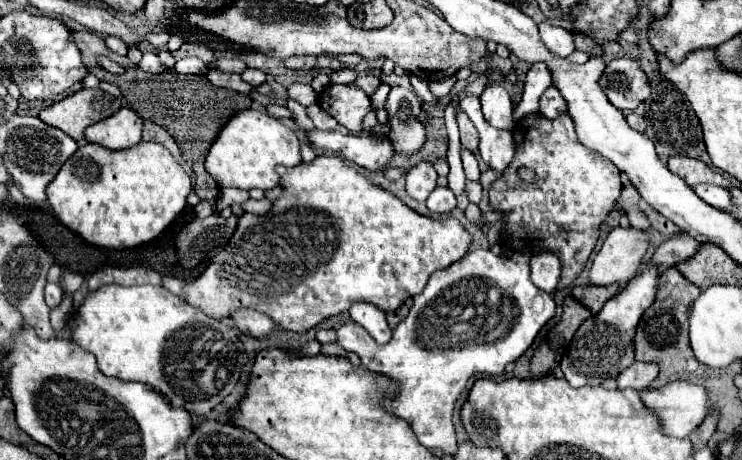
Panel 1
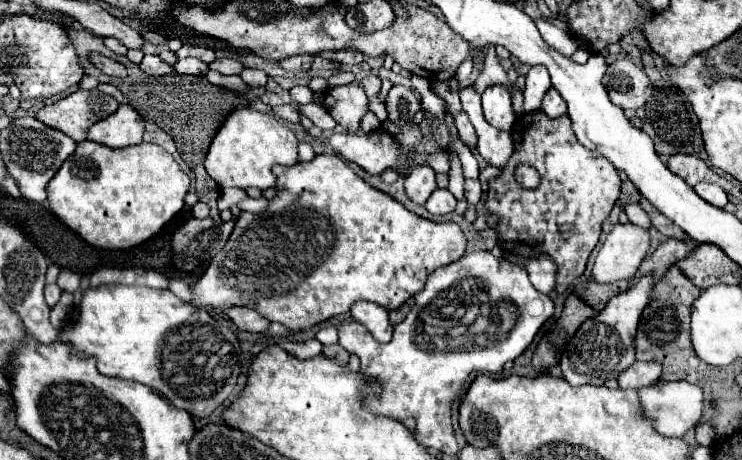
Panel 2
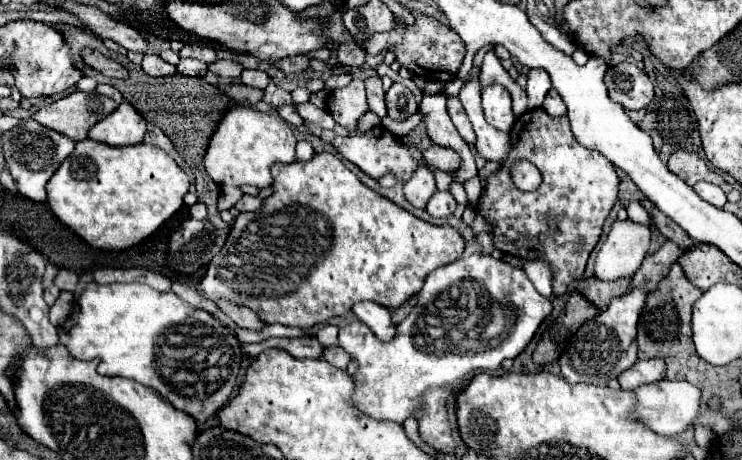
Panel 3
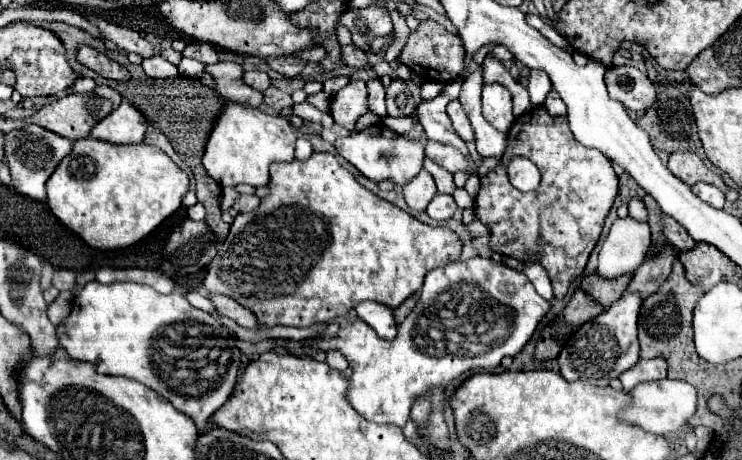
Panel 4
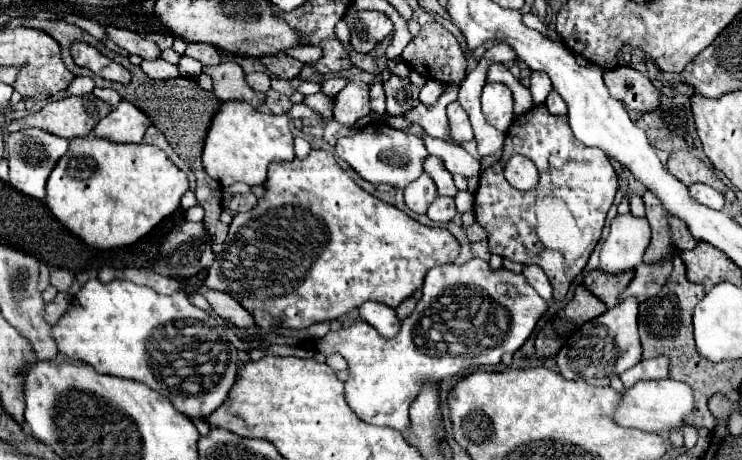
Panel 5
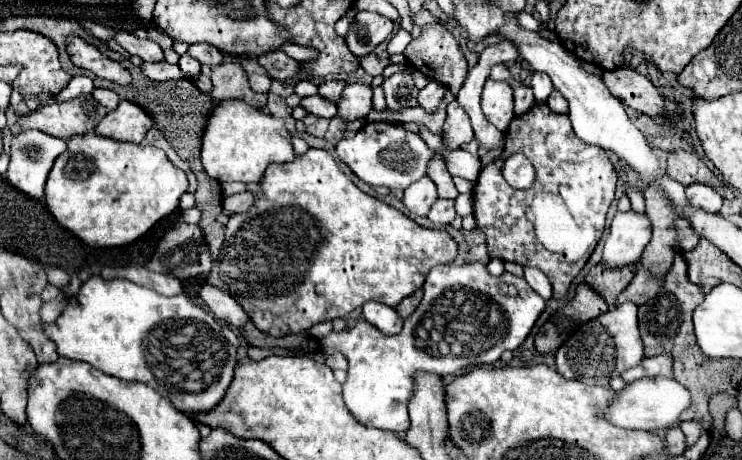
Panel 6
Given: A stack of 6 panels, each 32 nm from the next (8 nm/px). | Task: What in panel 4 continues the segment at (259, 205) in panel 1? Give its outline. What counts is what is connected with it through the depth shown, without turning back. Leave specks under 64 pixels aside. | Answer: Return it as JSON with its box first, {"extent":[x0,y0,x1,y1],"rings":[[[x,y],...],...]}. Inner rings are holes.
{"extent":[232,194,260,212],"rings":[[[240,194],[236,200],[234,200],[234,204],[232,204],[232,208],[236,210],[236,212],[250,212],[250,210],[254,210],[256,206],[260,204],[260,200],[258,200],[258,196],[254,196],[254,194]]]}

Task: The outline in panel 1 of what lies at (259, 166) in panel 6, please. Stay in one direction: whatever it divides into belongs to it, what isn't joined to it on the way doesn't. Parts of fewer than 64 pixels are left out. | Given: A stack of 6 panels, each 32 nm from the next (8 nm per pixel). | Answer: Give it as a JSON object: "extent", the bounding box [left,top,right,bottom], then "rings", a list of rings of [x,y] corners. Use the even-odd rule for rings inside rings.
{"extent":[206,110,300,190],"rings":[[[244,110],[236,112],[232,120],[222,128],[220,136],[212,144],[208,156],[206,156],[206,172],[218,182],[220,188],[260,188],[260,190],[270,190],[278,186],[278,174],[274,168],[278,164],[286,166],[296,166],[300,164],[300,142],[282,120],[270,116],[268,112],[258,112],[258,110]]]}

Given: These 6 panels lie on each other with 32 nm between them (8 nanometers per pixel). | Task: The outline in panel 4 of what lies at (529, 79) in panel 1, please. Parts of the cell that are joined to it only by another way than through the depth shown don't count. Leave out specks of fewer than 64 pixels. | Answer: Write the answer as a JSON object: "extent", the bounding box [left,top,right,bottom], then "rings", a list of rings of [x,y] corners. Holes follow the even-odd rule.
{"extent":[528,70,552,106],"rings":[[[532,70],[530,72],[530,84],[528,84],[528,92],[530,92],[530,102],[532,106],[540,106],[546,100],[546,94],[550,92],[552,82],[550,78],[542,72],[542,70]]]}

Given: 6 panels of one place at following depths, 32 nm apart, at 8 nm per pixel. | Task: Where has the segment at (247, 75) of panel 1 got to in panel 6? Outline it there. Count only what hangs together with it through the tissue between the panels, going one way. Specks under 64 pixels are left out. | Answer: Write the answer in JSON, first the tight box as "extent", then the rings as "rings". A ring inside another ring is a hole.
{"extent":[248,74,272,92],"rings":[[[250,74],[248,80],[250,80],[250,86],[252,86],[254,92],[268,92],[270,90],[272,80],[266,74]]]}

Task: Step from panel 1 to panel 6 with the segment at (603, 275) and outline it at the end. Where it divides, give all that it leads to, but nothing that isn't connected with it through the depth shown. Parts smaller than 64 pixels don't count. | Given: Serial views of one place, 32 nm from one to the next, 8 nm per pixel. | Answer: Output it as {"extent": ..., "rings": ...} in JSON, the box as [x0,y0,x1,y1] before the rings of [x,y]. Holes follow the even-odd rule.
{"extent":[602,210,652,268],"rings":[[[628,210],[616,212],[610,224],[610,234],[604,244],[602,264],[608,268],[636,266],[642,250],[650,242],[652,224],[646,214]]]}

